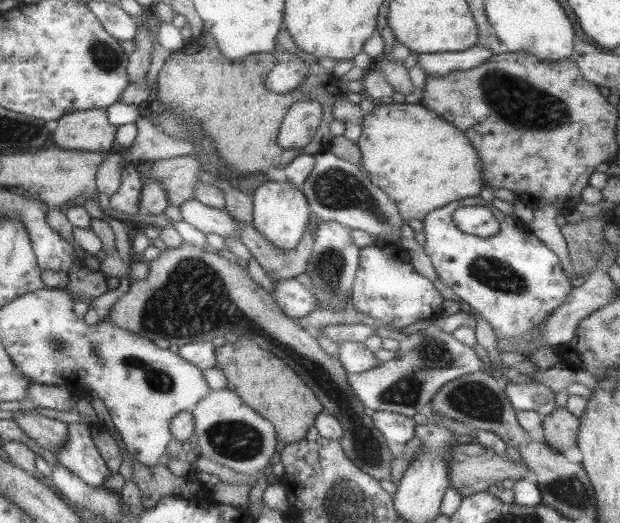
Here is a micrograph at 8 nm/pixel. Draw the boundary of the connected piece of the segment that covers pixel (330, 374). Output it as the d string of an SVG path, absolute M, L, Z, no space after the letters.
M186 241L176 249L168 248L161 251L161 254L150 261L149 265L150 274L146 279L130 279L131 285L128 292L109 309L110 313L106 319L108 322L114 323L113 325L120 330L130 331L139 337L162 338L178 347L188 343L212 341L228 333L236 334L238 337L248 337L261 349L278 356L288 366L294 368L306 386L314 391L324 410L336 417L343 425L344 435L339 439L339 443L348 459L374 479L390 480L390 464L395 457L388 448L389 441L374 426L372 417L366 415L366 407L360 402L352 386L348 384L348 372L344 369L342 362L324 352L313 331L304 330L296 319L288 318L288 315L275 302L275 297L263 287L258 286L245 268L238 263L231 263L226 257L220 256L217 251L207 252Z

